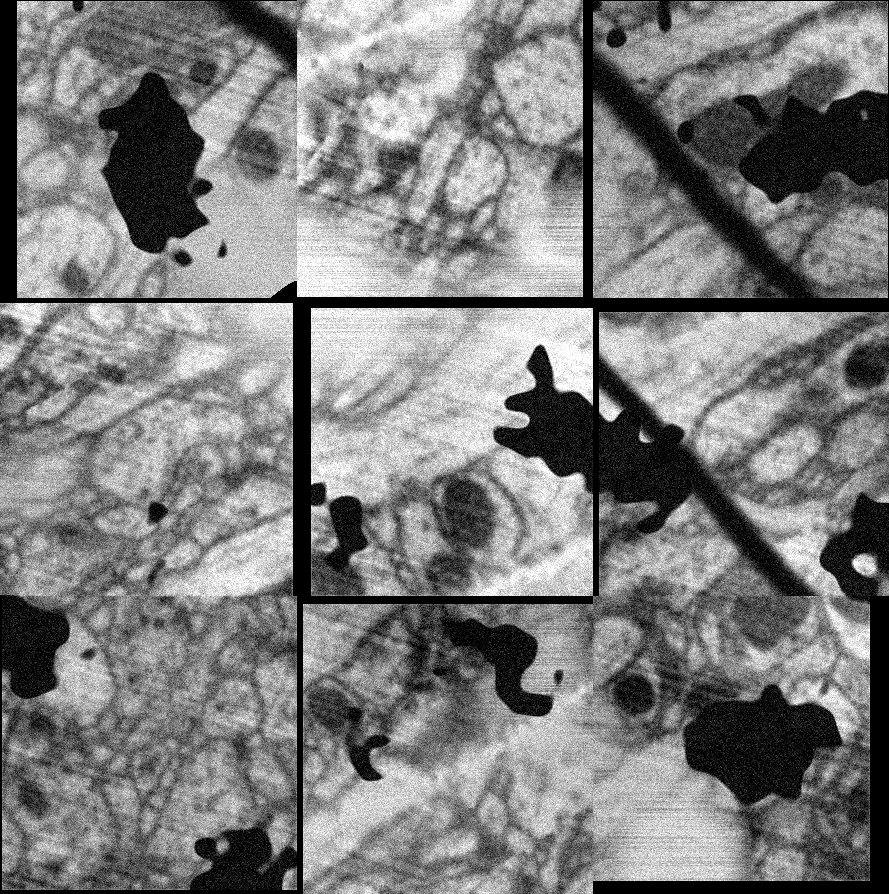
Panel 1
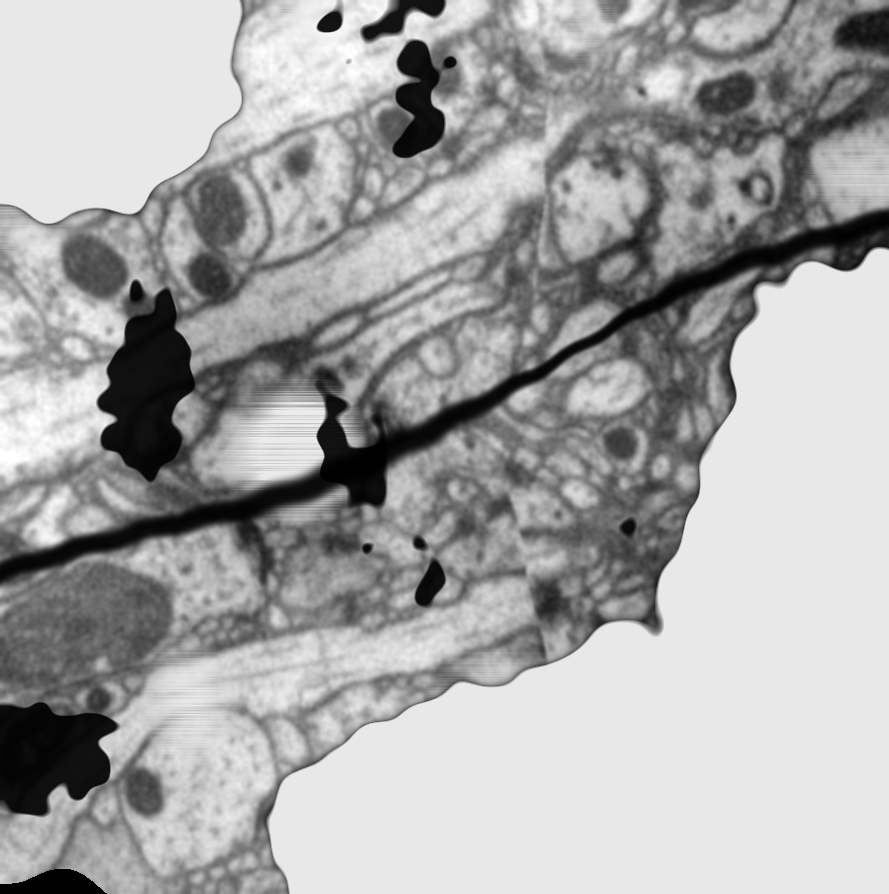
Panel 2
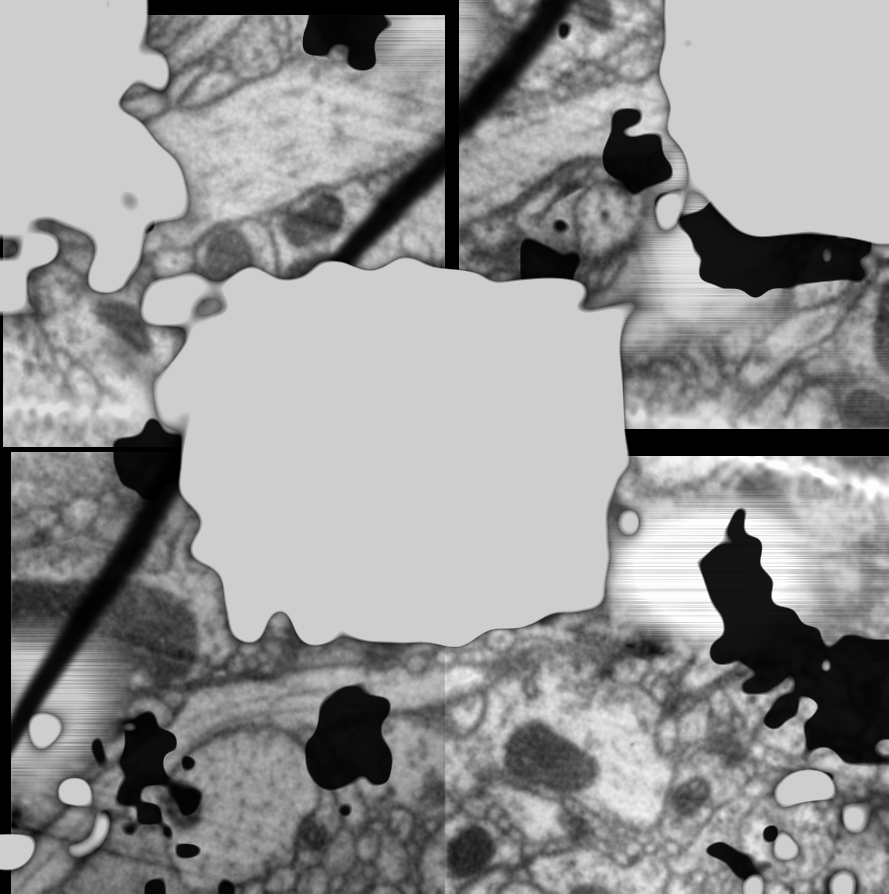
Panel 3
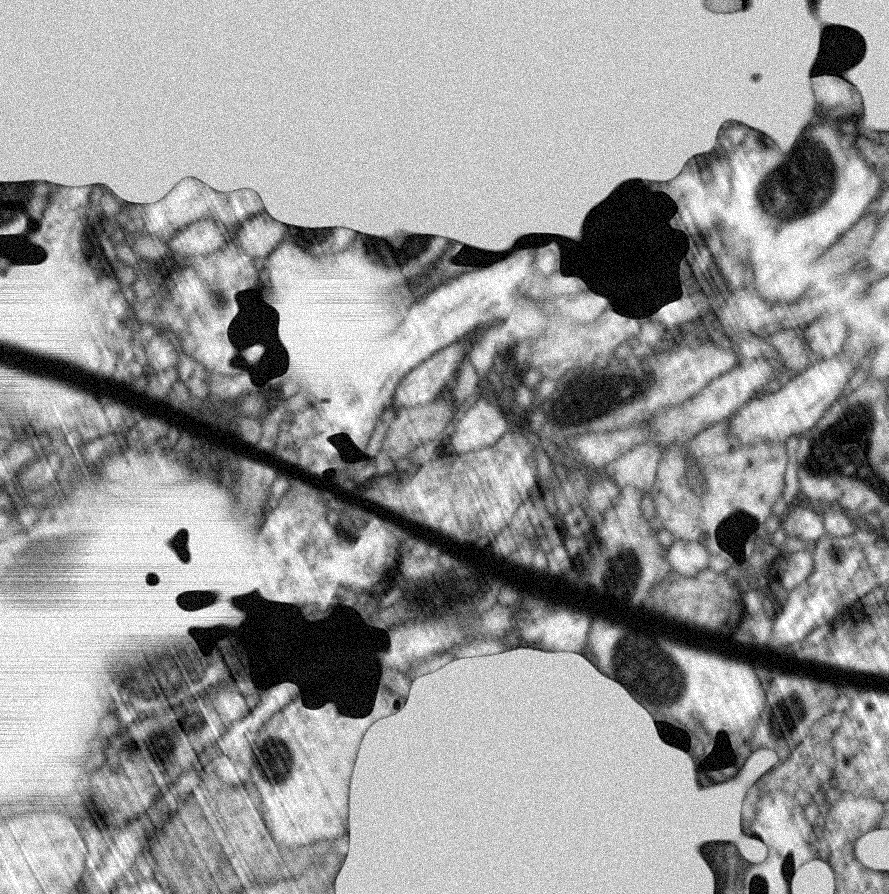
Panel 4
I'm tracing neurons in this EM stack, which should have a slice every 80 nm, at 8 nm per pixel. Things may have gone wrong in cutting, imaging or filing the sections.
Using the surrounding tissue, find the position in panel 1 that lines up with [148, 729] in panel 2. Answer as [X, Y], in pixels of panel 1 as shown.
[259, 88]

